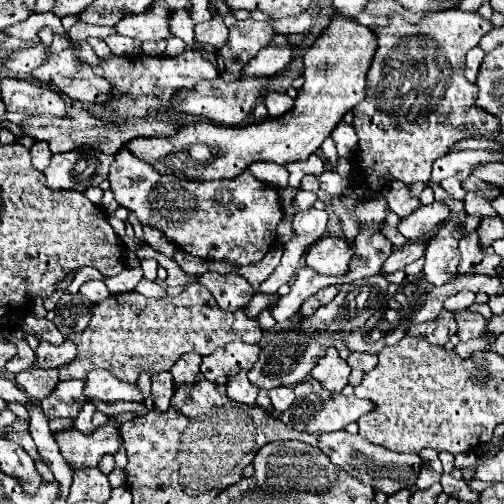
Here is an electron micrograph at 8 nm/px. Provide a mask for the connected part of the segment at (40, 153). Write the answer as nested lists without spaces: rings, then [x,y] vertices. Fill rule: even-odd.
[[[36,144],[36,148],[32,150],[32,156],[34,156],[34,164],[38,170],[44,170],[46,168],[46,156],[48,156],[48,148],[46,144]]]

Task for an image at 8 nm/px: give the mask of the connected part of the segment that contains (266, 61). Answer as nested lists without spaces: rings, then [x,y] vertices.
[[[286,44],[286,46],[266,46],[256,54],[256,58],[252,58],[246,64],[244,76],[240,76],[240,80],[250,80],[254,76],[272,76],[272,74],[280,72],[282,68],[286,68],[290,58],[292,58],[290,44]]]

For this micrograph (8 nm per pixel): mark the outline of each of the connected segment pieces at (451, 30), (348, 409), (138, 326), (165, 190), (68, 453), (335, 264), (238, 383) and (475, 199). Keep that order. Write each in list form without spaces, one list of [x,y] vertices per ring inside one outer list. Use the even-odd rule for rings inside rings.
[[[462,10],[432,12],[426,14],[416,24],[406,22],[396,12],[388,14],[388,20],[390,20],[388,26],[370,26],[378,40],[378,48],[366,78],[366,98],[352,110],[354,112],[352,126],[356,128],[356,134],[360,138],[358,164],[356,164],[360,178],[356,180],[354,176],[352,184],[354,186],[360,184],[368,194],[378,192],[390,180],[402,180],[404,184],[428,182],[432,162],[438,156],[448,154],[454,142],[468,138],[462,132],[452,132],[460,124],[474,124],[470,128],[478,136],[484,132],[500,130],[496,118],[492,118],[488,112],[476,106],[478,86],[468,82],[464,76],[464,56],[470,48],[478,46],[480,38],[486,32],[490,32],[490,28],[494,26],[490,20],[482,18],[478,12],[462,12]]]
[[[306,378],[304,382],[300,382],[296,388],[296,400],[292,402],[292,406],[282,412],[280,420],[300,432],[334,432],[334,430],[342,430],[346,428],[346,424],[350,422],[358,422],[360,416],[368,414],[370,410],[374,410],[374,404],[370,400],[358,400],[356,396],[344,396],[342,392],[330,392],[326,390],[316,378]]]
[[[188,282],[178,296],[164,296],[160,300],[158,298],[146,298],[136,290],[122,292],[122,294],[110,296],[108,300],[94,304],[88,328],[70,336],[78,346],[78,356],[68,366],[60,368],[60,380],[72,380],[72,378],[86,380],[86,374],[92,368],[106,368],[116,378],[120,378],[124,382],[136,382],[138,374],[142,370],[148,370],[152,376],[156,372],[170,370],[172,362],[176,362],[176,358],[180,358],[186,352],[196,350],[202,356],[208,356],[216,348],[222,348],[222,346],[234,342],[234,340],[242,340],[246,344],[258,344],[262,340],[262,334],[264,332],[262,332],[258,320],[250,318],[246,314],[246,308],[240,308],[240,310],[234,310],[234,312],[222,310],[216,304],[212,292],[200,282]]]
[[[122,148],[110,166],[110,188],[114,192],[114,198],[120,206],[130,208],[140,224],[158,228],[166,234],[166,238],[172,244],[178,244],[180,250],[204,258],[204,260],[226,260],[236,266],[244,264],[256,264],[260,262],[266,252],[272,250],[276,240],[276,224],[282,220],[280,214],[280,198],[276,188],[262,184],[256,180],[248,170],[244,170],[240,176],[232,180],[212,180],[212,182],[200,182],[200,180],[184,180],[184,178],[172,178],[170,174],[160,174],[152,166],[140,162],[128,148]]]
[[[110,416],[106,424],[98,426],[90,436],[80,430],[68,430],[54,434],[62,456],[74,470],[98,466],[104,454],[116,454],[122,446],[122,424]]]
[[[322,236],[316,240],[308,254],[306,254],[306,266],[314,268],[320,274],[330,276],[342,276],[348,272],[350,260],[352,260],[352,246],[348,246],[346,238],[340,236]]]
[[[240,368],[236,374],[228,376],[228,382],[226,382],[228,390],[226,390],[226,394],[228,394],[230,398],[236,398],[238,402],[254,404],[254,402],[256,402],[256,396],[258,396],[258,388],[248,380],[246,372],[248,372],[248,370]]]
[[[468,192],[466,198],[464,198],[464,202],[466,202],[466,208],[464,210],[468,214],[478,214],[478,216],[486,218],[486,216],[494,216],[492,212],[496,212],[492,208],[492,200],[484,198],[480,192]]]

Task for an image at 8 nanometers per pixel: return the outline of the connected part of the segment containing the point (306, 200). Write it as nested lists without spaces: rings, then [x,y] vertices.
[[[298,190],[296,192],[296,196],[294,196],[294,208],[298,210],[298,212],[306,212],[306,210],[310,210],[312,206],[314,206],[314,202],[316,202],[316,194],[314,192],[308,192],[308,190]]]

